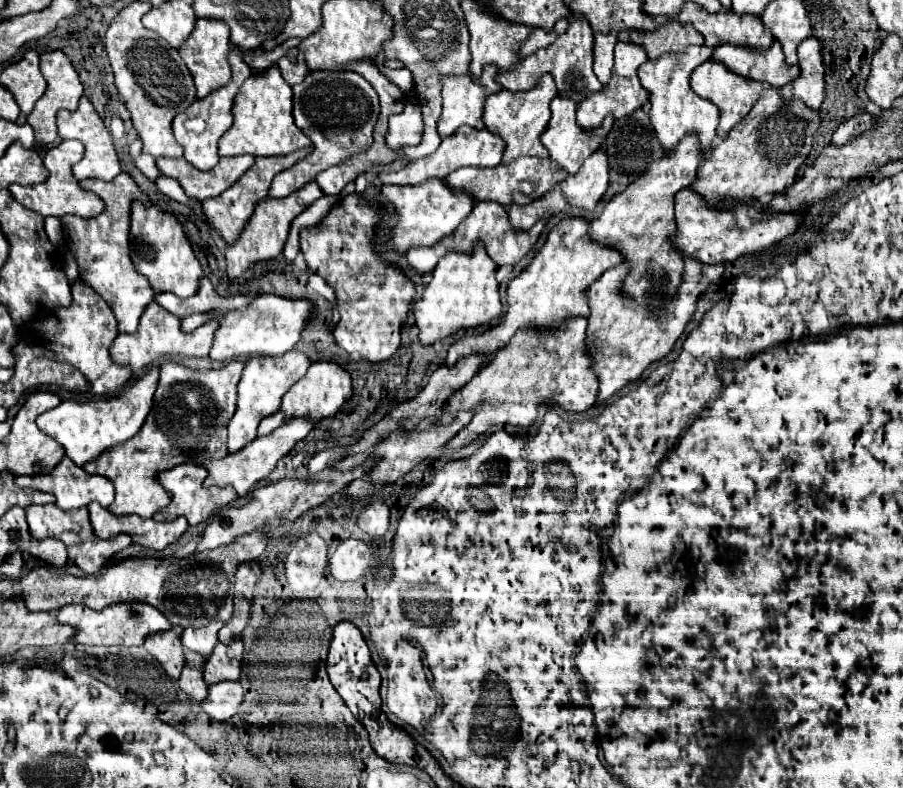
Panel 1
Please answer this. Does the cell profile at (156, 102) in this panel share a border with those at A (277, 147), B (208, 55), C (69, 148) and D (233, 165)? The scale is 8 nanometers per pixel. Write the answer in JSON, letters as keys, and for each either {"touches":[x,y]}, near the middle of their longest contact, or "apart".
{"A":"apart","B":{"touches":[189,71]},"C":"apart","D":{"touches":[169,157]}}

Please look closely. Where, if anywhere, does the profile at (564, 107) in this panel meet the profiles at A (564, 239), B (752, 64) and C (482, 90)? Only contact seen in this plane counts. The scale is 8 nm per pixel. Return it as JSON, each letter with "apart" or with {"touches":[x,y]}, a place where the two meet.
{"A":"apart","B":"apart","C":"apart"}

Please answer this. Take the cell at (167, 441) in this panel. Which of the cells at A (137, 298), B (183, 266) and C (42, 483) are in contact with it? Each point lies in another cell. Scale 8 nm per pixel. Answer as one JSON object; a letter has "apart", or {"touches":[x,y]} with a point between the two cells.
{"A":"apart","B":"apart","C":{"touches":[106,478]}}

